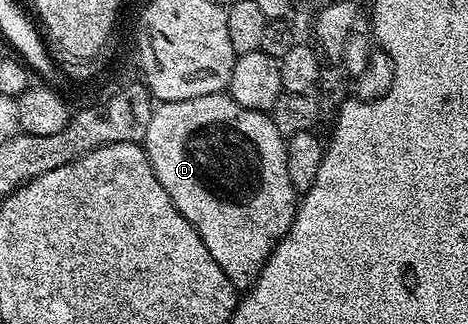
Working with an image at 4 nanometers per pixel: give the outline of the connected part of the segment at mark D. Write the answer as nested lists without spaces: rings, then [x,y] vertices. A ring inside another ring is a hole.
[[[221,92],[162,102],[155,107],[152,122],[148,122],[144,147],[156,178],[160,178],[160,186],[168,190],[176,210],[192,222],[204,246],[208,246],[208,254],[216,258],[216,266],[228,274],[235,288],[249,289],[278,239],[290,229],[296,211],[296,193],[288,178],[286,140],[271,117],[265,112],[248,110]]]

